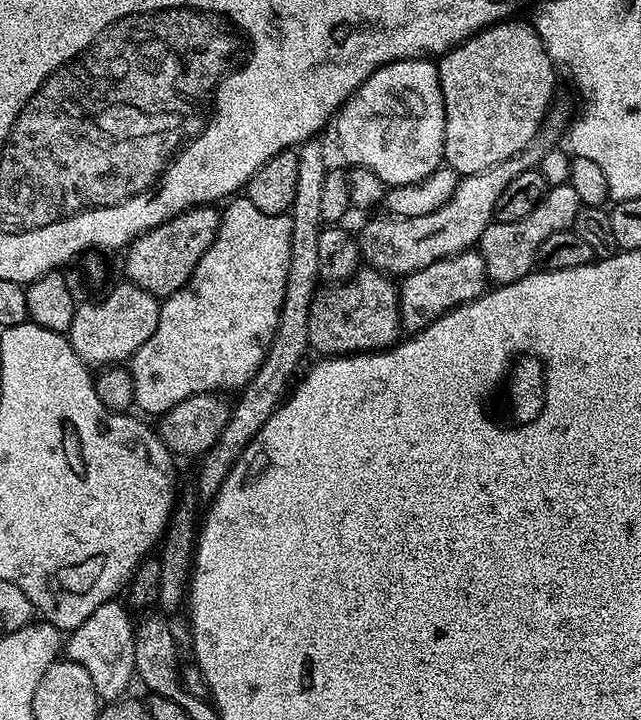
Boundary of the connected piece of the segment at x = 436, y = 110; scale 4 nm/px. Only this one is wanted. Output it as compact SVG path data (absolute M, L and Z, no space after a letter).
M428 58L381 64L341 106L334 117L334 128L335 124L340 152L349 160L349 165L374 170L386 186L417 184L441 167L444 159L444 99L439 67Z

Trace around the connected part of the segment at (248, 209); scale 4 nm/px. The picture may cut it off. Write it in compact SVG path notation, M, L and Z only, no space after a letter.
M232 198L223 205L218 234L214 238L210 250L206 250L206 254L202 254L198 266L194 266L194 274L190 274L188 281L174 294L163 297L158 314L158 326L154 326L154 334L150 334L150 338L146 338L146 342L142 342L142 346L132 355L130 371L134 378L134 398L136 399L135 407L137 409L141 408L144 412L163 414L169 412L174 406L178 406L178 402L182 402L199 392L229 394L228 392L233 391L232 393L235 393L250 383L266 358L268 347L274 338L274 330L278 326L280 307L284 301L284 291L286 290L286 270L290 270L291 233L291 215L271 216L270 214L262 214L262 210L258 210L258 206L254 206L254 202L250 202L247 198Z

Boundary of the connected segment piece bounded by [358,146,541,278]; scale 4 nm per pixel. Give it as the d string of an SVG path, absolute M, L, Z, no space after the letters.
M529 146L517 156L506 158L506 162L490 166L490 170L461 178L458 190L454 190L454 198L450 198L446 206L438 206L434 214L421 214L419 218L380 214L377 220L366 221L364 229L360 234L358 232L363 263L393 278L403 278L411 272L422 270L422 266L430 266L430 262L450 258L479 245L480 235L488 224L493 223L494 206L502 195L502 190L506 190L506 182L518 178L518 174L522 174L527 168L539 165L541 153L534 149L535 147Z

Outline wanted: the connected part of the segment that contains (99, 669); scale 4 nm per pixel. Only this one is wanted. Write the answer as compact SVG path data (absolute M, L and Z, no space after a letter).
M109 602L98 606L82 626L78 626L66 640L67 659L83 666L96 687L96 694L101 701L111 702L121 699L128 688L128 683L134 680L136 659L136 629L134 620L128 617L128 612L117 602Z

